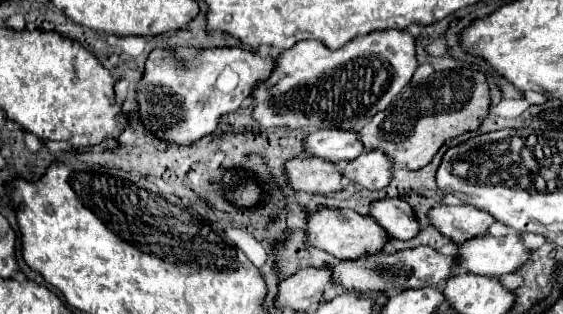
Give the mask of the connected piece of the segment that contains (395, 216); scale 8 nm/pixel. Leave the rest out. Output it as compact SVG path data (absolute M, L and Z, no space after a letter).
M396 198L374 200L370 204L370 216L382 228L386 228L386 232L390 232L392 238L410 240L420 232L420 226L418 226L418 220L414 216L414 210L406 202L404 202L404 210L398 204L400 204L400 200L396 200Z

